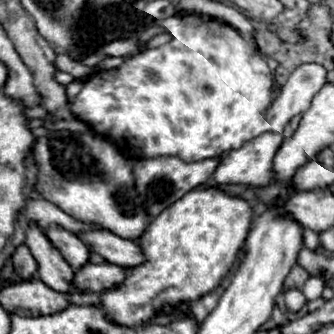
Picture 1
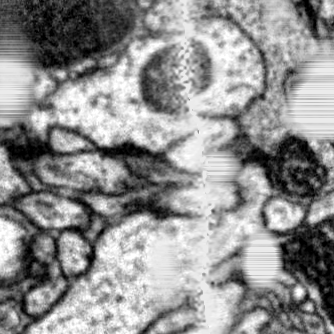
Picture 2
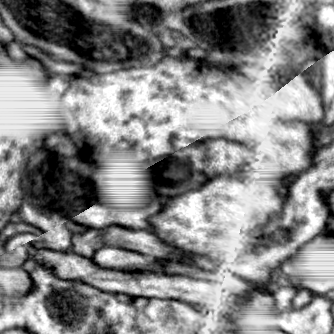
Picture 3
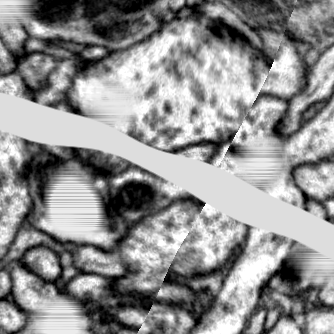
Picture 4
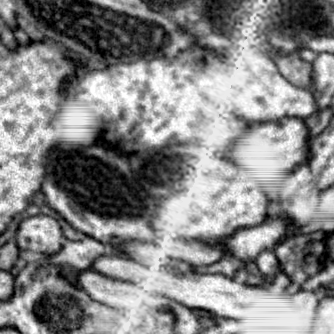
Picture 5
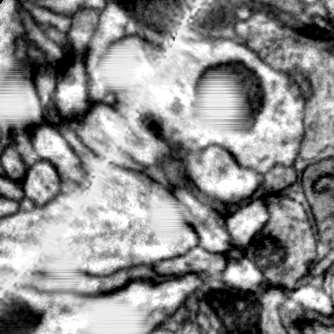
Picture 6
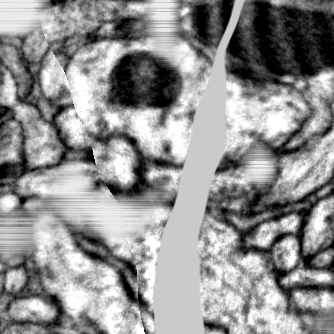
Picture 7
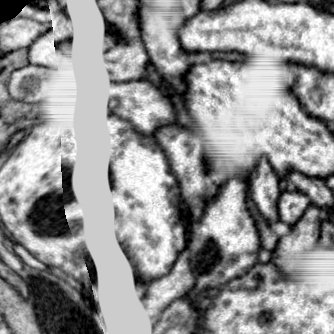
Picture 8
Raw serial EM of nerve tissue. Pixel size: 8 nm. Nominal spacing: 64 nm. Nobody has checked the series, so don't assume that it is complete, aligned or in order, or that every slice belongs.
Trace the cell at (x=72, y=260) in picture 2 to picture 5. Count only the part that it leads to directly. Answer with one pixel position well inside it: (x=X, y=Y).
(x=43, y=235)

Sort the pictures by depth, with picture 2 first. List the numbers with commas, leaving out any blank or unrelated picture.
2, 6, 7, 8, 1, 4, 3, 5

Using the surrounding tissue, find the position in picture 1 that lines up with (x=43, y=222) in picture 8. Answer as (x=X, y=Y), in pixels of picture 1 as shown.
(x=199, y=73)

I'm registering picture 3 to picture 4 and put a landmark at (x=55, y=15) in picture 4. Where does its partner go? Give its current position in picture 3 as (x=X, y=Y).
(x=45, y=26)

